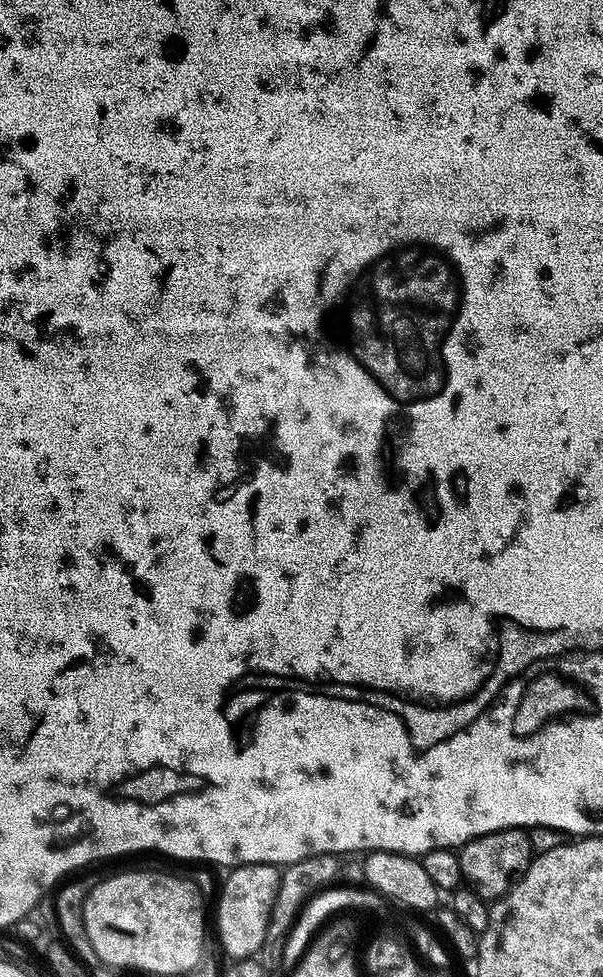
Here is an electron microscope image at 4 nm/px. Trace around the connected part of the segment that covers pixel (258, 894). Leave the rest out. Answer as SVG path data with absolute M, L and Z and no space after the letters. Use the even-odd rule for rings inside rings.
M241 864L233 867L232 872L224 880L220 888L220 901L216 904L216 932L220 935L220 944L224 952L233 961L255 957L262 946L262 938L266 938L266 926L270 922L270 910L274 906L274 898L278 894L281 869L274 864Z

